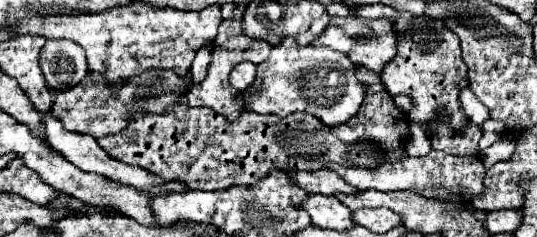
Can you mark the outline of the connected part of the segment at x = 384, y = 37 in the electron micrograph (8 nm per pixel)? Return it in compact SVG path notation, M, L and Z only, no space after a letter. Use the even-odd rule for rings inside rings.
M357 16L347 18L331 18L325 32L315 40L317 46L329 46L333 50L341 50L351 58L351 62L365 66L367 70L381 74L381 70L387 66L389 60L395 58L399 34L393 30L393 22L389 18L377 18L377 20L365 20Z

